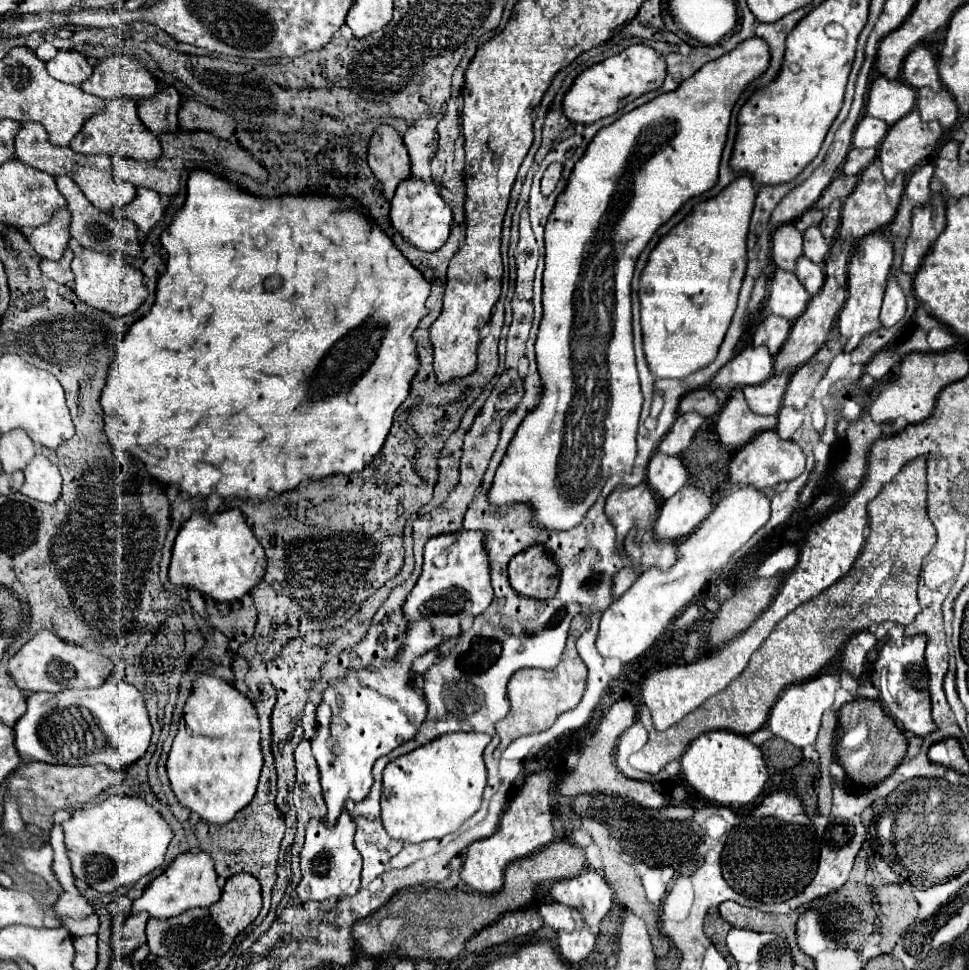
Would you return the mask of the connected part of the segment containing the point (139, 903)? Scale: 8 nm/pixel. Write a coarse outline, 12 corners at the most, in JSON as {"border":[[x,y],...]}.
{"border":[[206,852],[180,854],[132,914],[166,920],[212,906],[222,890]]}

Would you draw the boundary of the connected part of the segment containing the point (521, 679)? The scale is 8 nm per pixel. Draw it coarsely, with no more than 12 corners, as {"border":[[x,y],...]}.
{"border":[[576,616],[558,668],[526,668],[508,682],[510,712],[496,724],[506,750],[572,710],[586,688]]}

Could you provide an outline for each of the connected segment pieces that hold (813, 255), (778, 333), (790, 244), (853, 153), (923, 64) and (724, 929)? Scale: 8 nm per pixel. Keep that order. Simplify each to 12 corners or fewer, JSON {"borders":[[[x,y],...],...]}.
{"borders":[[[818,226],[804,232],[804,256],[816,264],[826,260],[828,242]],[[770,314],[758,326],[754,344],[766,344],[774,356],[792,324]],[[794,224],[772,234],[772,260],[796,270],[802,256],[802,232]],[[852,148],[844,174],[858,176],[876,158],[876,148]],[[918,44],[904,60],[912,88],[942,88],[932,52]],[[710,908],[704,932],[712,944],[726,946],[732,926]]]}

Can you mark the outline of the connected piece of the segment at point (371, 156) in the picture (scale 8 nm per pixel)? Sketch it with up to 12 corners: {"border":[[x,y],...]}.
{"border":[[380,126],[368,164],[392,200],[410,176],[410,156],[392,126]]}

